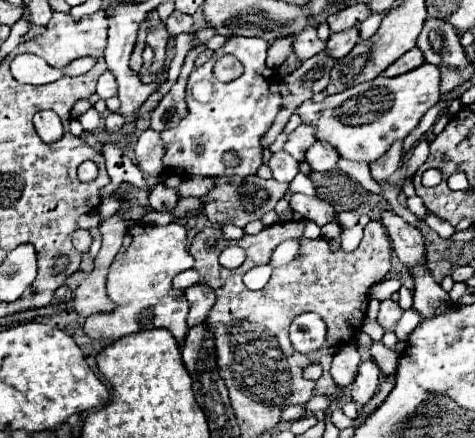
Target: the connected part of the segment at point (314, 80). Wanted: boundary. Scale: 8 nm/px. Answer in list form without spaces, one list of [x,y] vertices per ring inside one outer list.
[[[320,51],[314,57],[306,59],[296,71],[292,71],[282,81],[282,85],[280,85],[280,91],[284,97],[282,111],[278,113],[278,119],[274,121],[270,131],[266,131],[262,135],[262,141],[260,141],[262,149],[268,149],[274,143],[274,139],[278,137],[278,133],[282,133],[284,125],[288,123],[290,115],[294,113],[294,109],[298,105],[302,105],[312,95],[326,89],[326,85],[330,81],[330,69],[332,67],[334,67],[334,59],[326,51]]]

